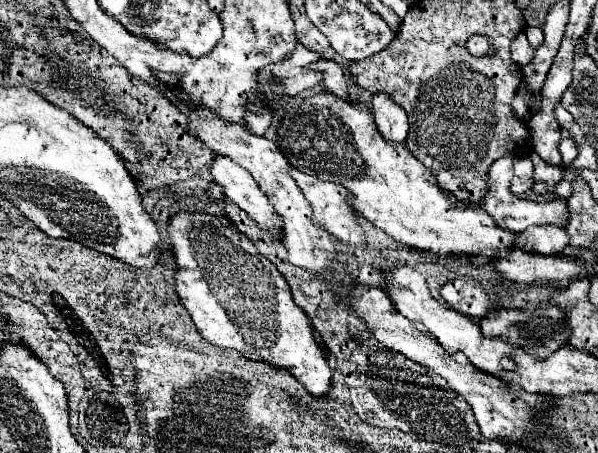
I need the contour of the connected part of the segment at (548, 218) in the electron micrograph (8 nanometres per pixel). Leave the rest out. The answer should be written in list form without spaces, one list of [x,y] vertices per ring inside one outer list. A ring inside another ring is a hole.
[[[505,156],[501,160],[495,160],[487,172],[487,194],[483,196],[483,210],[493,216],[497,226],[509,228],[513,232],[525,232],[529,226],[543,226],[543,224],[553,224],[559,228],[565,228],[567,224],[567,204],[561,198],[547,200],[547,202],[531,202],[515,196],[511,192],[511,178],[513,178],[513,168],[511,168],[513,158]]]

